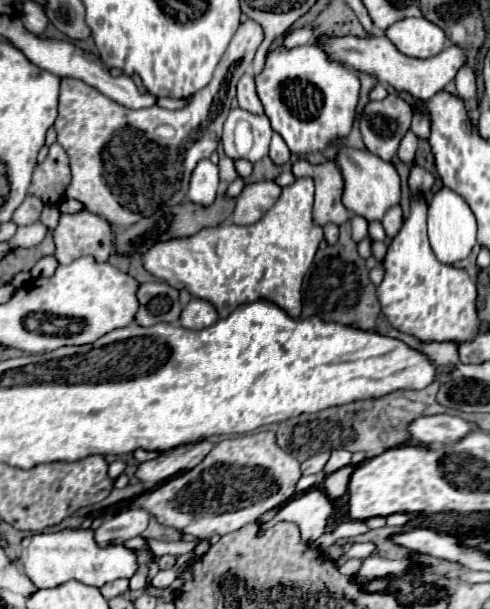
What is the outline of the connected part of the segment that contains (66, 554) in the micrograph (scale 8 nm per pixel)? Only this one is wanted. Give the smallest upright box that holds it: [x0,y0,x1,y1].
[21,529,137,589]

